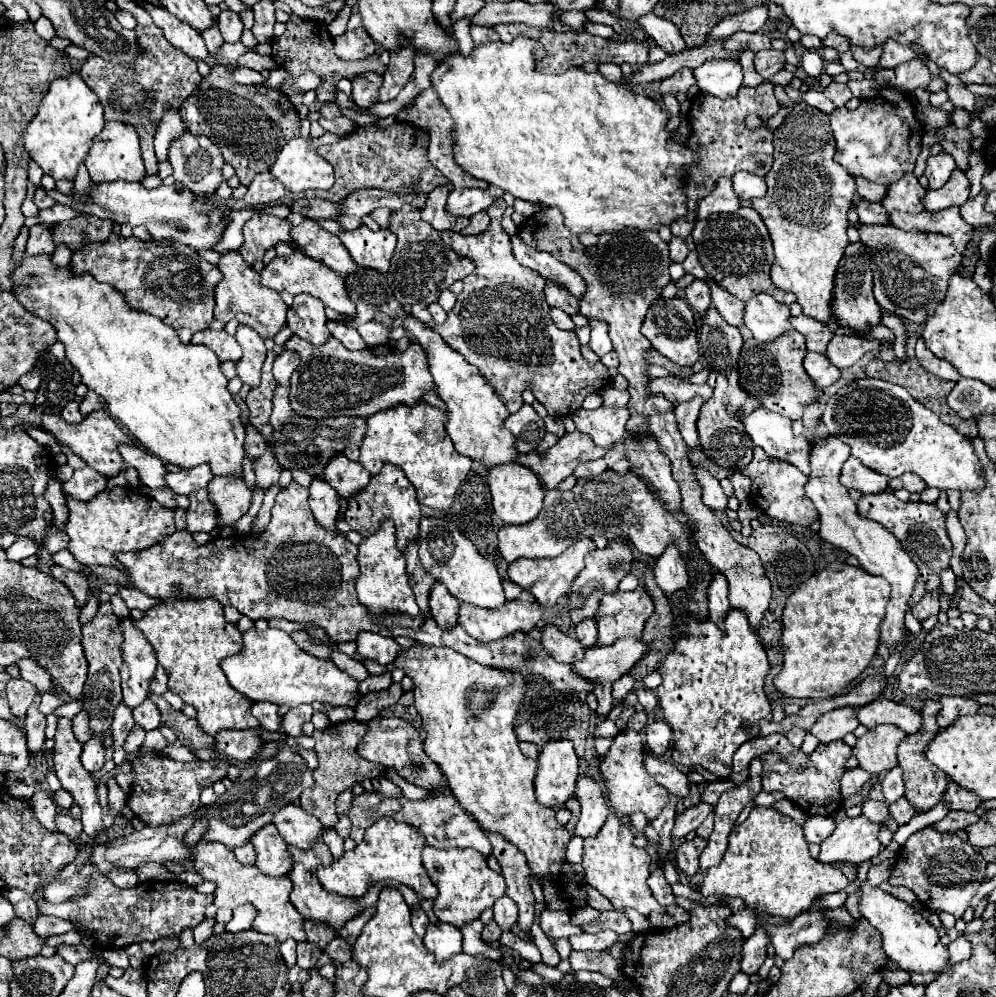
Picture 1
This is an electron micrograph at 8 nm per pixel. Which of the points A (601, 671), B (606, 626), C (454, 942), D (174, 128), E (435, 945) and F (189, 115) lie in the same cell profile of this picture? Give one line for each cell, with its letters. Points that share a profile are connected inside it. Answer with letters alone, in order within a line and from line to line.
A
B
C E
D
F

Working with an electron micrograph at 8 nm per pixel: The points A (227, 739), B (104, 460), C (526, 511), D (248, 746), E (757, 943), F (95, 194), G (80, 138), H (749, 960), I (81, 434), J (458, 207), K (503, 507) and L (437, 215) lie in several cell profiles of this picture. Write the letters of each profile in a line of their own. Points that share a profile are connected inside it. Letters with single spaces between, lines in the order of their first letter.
A D
B I
C K
E H
F
G
J
L

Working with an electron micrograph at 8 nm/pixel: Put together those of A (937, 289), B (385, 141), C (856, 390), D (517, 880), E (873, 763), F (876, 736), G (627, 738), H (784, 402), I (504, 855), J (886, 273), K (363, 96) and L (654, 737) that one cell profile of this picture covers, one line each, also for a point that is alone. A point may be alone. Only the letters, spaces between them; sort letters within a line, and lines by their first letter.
A J
B
C
D I
E F
G
H
K
L

